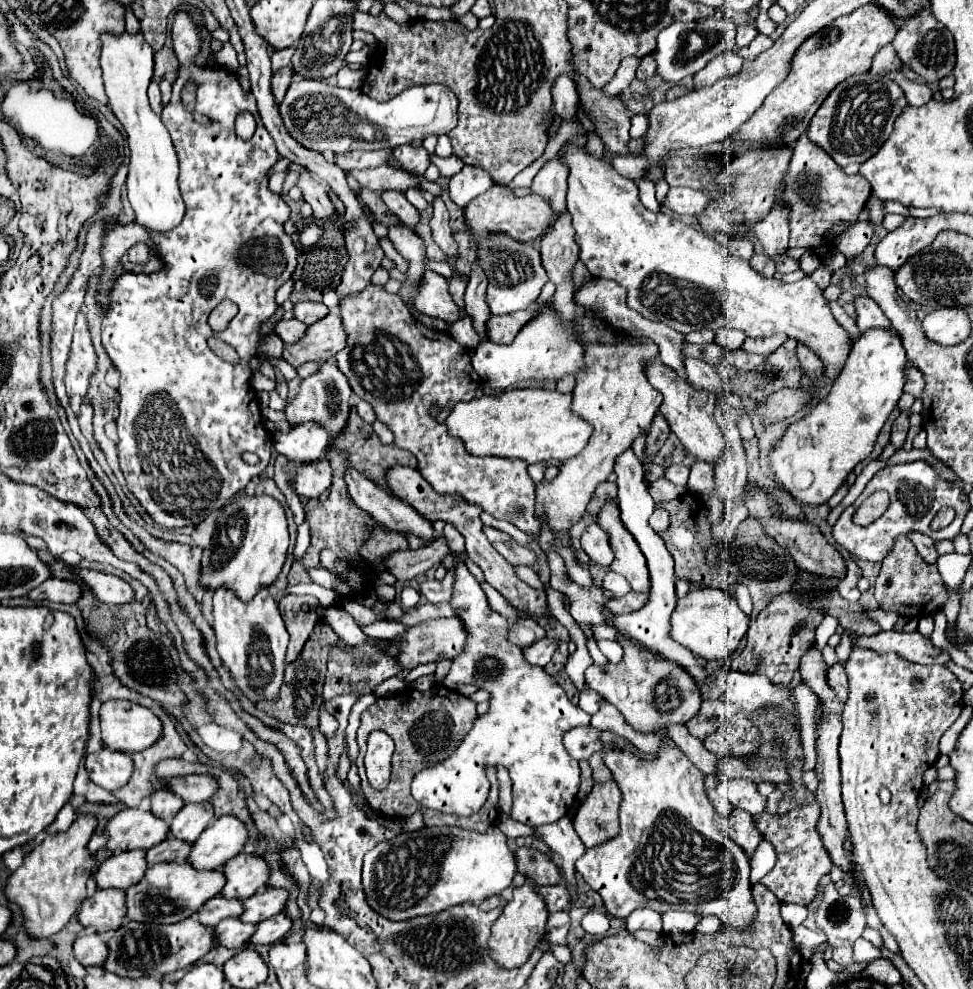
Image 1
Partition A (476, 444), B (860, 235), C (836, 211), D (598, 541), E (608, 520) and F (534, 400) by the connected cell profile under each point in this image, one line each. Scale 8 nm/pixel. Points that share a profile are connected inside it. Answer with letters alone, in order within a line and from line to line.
A F
B
C
D
E

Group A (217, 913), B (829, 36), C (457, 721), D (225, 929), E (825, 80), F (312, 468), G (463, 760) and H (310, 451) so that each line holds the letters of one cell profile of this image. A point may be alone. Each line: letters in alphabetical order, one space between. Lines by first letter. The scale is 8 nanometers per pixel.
A
B E
C
D
F
G
H

